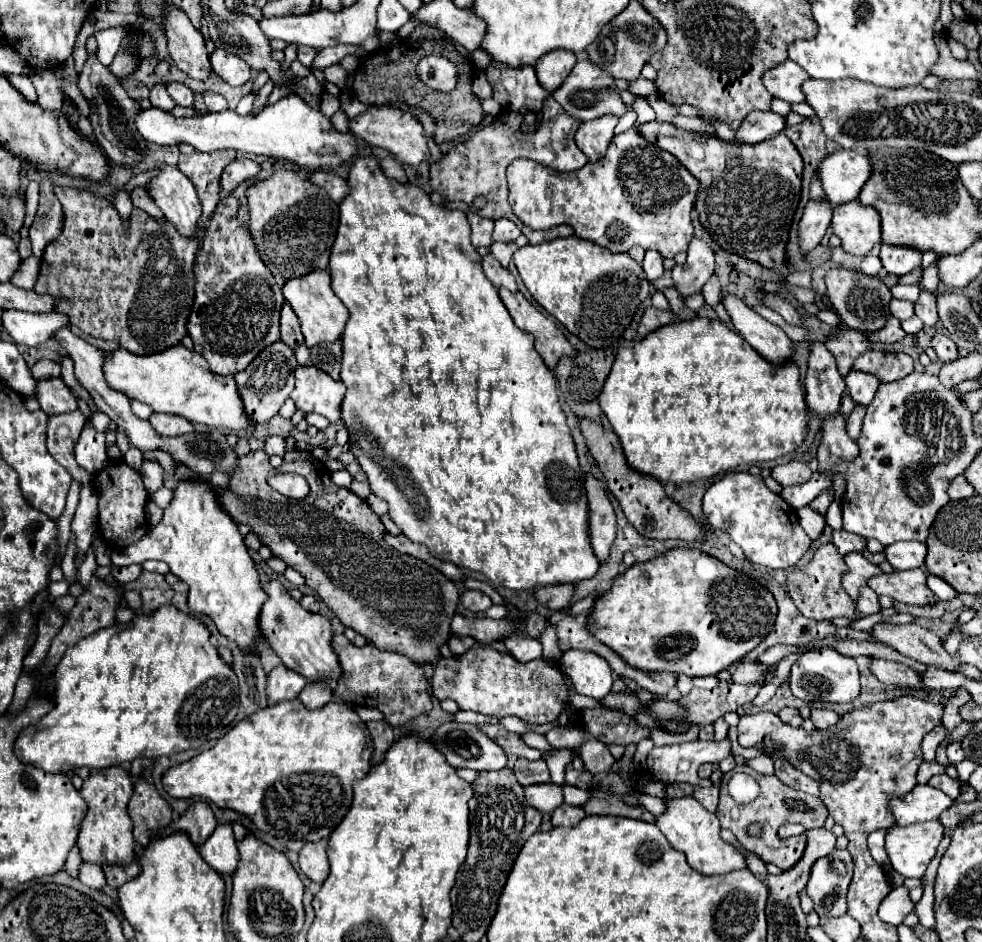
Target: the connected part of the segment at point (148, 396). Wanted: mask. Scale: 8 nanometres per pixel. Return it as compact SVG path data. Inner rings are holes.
M182 344L150 356L136 356L124 348L106 352L104 376L112 390L124 392L130 400L140 400L152 406L154 412L184 416L190 422L214 428L244 430L246 426L252 426L246 418L234 378L212 374L206 360L200 354L186 350Z

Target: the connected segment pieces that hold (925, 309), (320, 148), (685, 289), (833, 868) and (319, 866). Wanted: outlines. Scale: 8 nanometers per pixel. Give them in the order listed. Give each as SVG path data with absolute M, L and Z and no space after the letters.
M921 291L918 300L915 302L915 315L918 316L925 325L935 326L938 322L936 307L936 294Z
M288 94L272 106L266 106L256 116L240 116L234 110L212 112L194 118L176 118L170 112L160 108L148 108L136 118L138 132L154 144L174 146L174 144L192 144L198 152L216 152L234 148L236 152L250 152L256 156L266 156L274 160L288 160L296 166L308 166L308 170L318 168L338 168L348 164L358 156L360 144L352 132L334 130L332 122L320 112L310 108L298 94Z
M692 236L690 244L688 244L686 262L676 264L672 268L674 288L684 298L688 298L692 294L700 292L712 274L714 274L714 250L698 236Z
M832 850L812 866L806 892L818 916L846 914L846 892L852 880L852 856L848 850Z
M326 840L306 842L300 850L300 870L312 880L322 884L330 874L330 864L326 856Z

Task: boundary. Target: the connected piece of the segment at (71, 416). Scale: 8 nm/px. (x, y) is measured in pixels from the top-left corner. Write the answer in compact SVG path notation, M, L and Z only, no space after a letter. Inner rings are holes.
M80 410L50 416L50 422L48 422L48 452L72 474L72 478L80 486L92 482L92 474L80 468L74 460L74 446L80 438L84 422L86 422L86 416Z

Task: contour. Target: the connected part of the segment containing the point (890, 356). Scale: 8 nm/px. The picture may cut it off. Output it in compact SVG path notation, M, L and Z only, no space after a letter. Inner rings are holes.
M868 350L854 362L854 368L876 376L880 382L894 382L914 370L914 360L902 352Z

